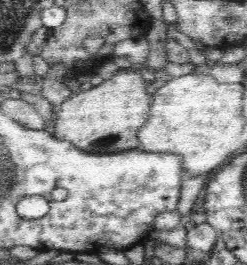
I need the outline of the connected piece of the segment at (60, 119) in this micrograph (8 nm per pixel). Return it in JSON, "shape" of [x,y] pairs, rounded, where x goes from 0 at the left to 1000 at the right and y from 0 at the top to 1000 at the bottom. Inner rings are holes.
{"shape":[[[486,264],[401,321],[352,343],[291,355],[231,404],[231,445],[202,479],[215,513],[279,532],[296,551],[360,577],[437,581],[555,562],[563,555],[555,494],[603,449],[611,358],[595,347],[599,317],[567,268]]]}

